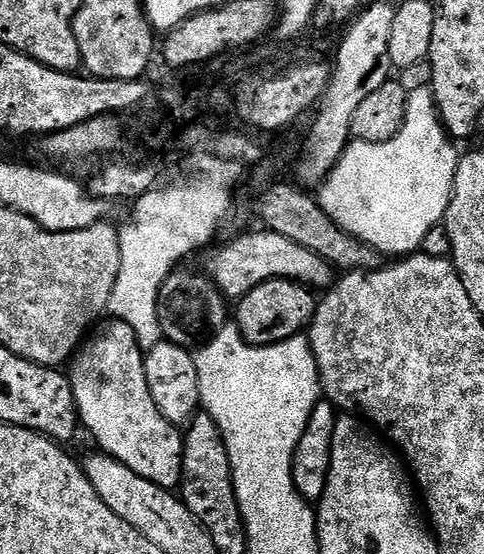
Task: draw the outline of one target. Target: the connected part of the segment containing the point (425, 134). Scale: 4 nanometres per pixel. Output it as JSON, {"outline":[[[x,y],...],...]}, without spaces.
{"outline":[[[412,86],[407,97],[405,121],[397,137],[384,143],[366,143],[360,139],[348,143],[345,153],[327,175],[327,180],[318,188],[317,200],[325,213],[345,233],[375,247],[384,256],[406,257],[422,248],[425,233],[429,233],[429,229],[444,222],[461,158],[460,152],[455,152],[454,146],[456,144],[443,128],[430,86]]]}

